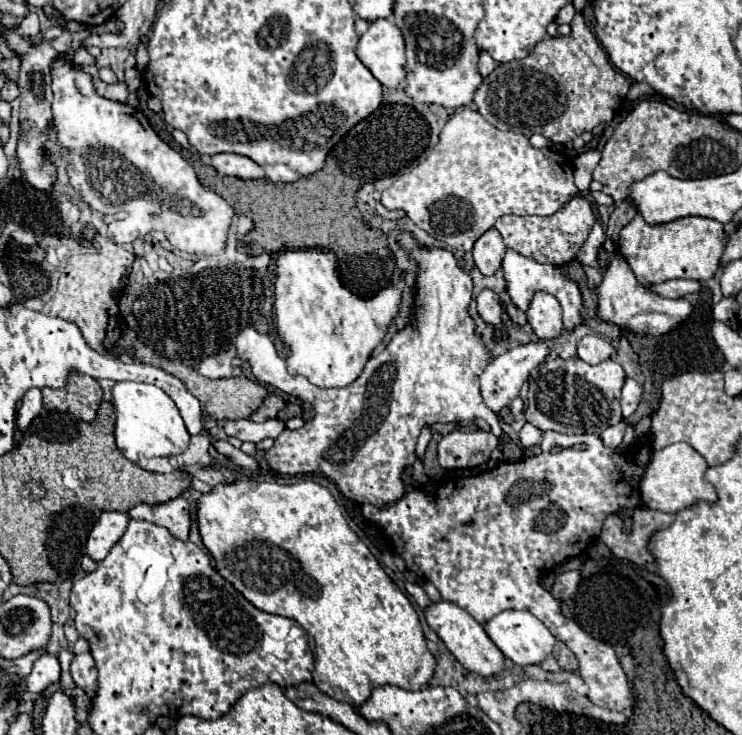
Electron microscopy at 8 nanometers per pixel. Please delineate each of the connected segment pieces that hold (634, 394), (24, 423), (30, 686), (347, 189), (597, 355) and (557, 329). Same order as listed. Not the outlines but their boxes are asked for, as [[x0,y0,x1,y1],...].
[[621,378,643,418],[17,388,43,432],[27,654,61,694],[193,156,395,296],[577,336,615,364],[527,292,563,340]]

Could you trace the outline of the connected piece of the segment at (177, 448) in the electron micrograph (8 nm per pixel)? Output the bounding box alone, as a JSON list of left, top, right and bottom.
[113,382,189,462]

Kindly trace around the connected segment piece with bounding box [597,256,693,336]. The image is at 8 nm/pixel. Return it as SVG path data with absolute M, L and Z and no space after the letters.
M621 256L613 258L611 266L607 268L607 272L603 276L603 282L597 286L597 300L599 300L597 302L597 318L601 322L615 324L621 330L629 330L639 336L667 334L669 330L675 330L679 324L683 324L693 312L693 304L689 300L661 298L661 296L649 292L645 286L641 286L637 282L635 274L631 272L629 264Z

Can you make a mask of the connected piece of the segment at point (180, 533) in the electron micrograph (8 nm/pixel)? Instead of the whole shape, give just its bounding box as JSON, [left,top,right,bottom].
[129,496,191,540]

